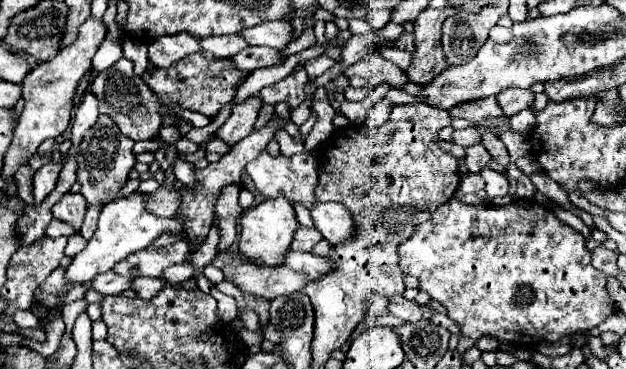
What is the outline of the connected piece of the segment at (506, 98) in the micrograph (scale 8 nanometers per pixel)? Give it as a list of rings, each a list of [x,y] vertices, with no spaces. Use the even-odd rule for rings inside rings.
[[[509,87],[497,95],[497,103],[503,109],[503,113],[507,117],[511,117],[511,115],[529,108],[529,105],[533,103],[533,97],[535,97],[535,93],[531,89],[515,89],[515,87],[511,89]]]

